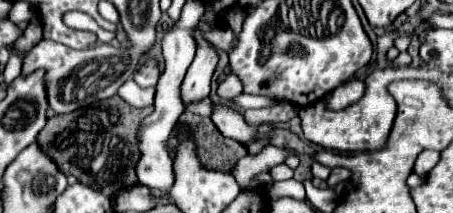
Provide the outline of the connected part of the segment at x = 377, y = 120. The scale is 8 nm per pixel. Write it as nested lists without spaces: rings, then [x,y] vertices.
[[[387,67],[387,69],[377,69],[373,71],[365,83],[367,91],[361,97],[359,103],[351,105],[349,109],[343,111],[327,111],[323,103],[313,103],[309,107],[301,107],[298,116],[303,125],[305,139],[311,143],[323,147],[323,149],[333,149],[333,151],[343,151],[343,153],[361,153],[361,151],[377,151],[385,147],[387,137],[393,127],[393,119],[397,113],[397,103],[387,91],[387,85],[397,79],[425,79],[425,81],[437,81],[437,75],[433,69],[423,67]]]

